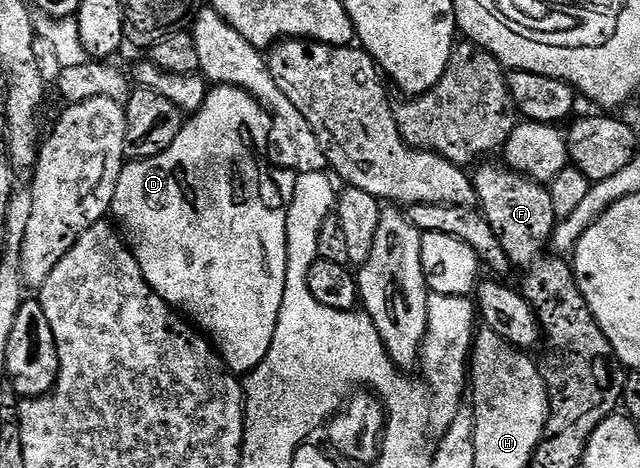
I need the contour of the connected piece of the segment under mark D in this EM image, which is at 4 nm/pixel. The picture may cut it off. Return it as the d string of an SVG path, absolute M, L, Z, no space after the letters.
M228 84L213 87L204 100L204 105L185 119L184 129L165 152L158 154L153 160L132 160L125 163L122 174L118 174L118 186L114 186L114 202L110 213L111 219L122 233L124 243L134 254L138 266L142 266L142 274L148 285L171 308L183 314L201 333L206 334L218 349L226 367L237 374L254 371L266 358L270 342L274 338L274 330L278 326L282 294L286 294L286 214L294 198L297 173L289 172L283 166L270 167L265 153L268 151L271 126L272 117L267 109L248 92Z

